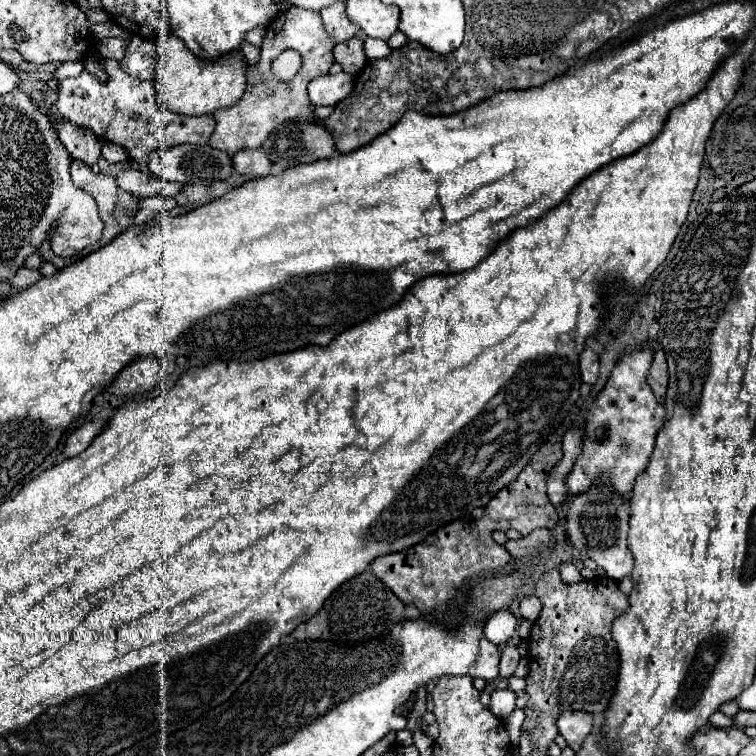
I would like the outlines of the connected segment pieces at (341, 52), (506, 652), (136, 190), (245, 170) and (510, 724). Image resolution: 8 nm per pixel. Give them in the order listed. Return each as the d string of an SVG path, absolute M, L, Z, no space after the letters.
M360 38L336 44L334 48L334 60L342 66L344 72L348 74L358 74L366 66L366 56L364 56L364 42Z
M506 646L502 650L502 658L500 658L500 676L502 678L510 678L514 674L514 668L518 666L520 654L516 646Z
M100 158L98 166L104 174L110 174L116 178L118 188L134 194L134 196L154 196L154 194L164 194L164 196L176 196L182 190L182 184L170 184L164 180L158 180L150 176L146 170L140 170L138 166L132 164L110 164L108 160Z
M262 148L254 150L242 150L232 156L234 170L244 176L266 176L270 174L270 160L266 160L266 152Z
M516 708L508 718L505 719L504 725L509 733L511 744L517 746L521 737L522 724L525 720L524 711Z

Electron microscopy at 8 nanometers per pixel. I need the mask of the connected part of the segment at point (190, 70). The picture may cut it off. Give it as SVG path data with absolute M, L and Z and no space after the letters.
M166 36L156 42L156 96L158 104L174 114L182 116L202 116L212 114L218 108L234 106L246 88L246 64L240 52L230 54L218 62L202 62L198 60L182 40L176 36Z

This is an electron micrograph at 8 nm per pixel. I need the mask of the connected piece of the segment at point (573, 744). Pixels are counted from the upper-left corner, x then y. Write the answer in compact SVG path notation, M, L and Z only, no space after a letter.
M564 710L558 716L558 730L566 738L568 746L572 750L578 750L582 746L582 740L592 730L592 716L588 712L576 712L576 710Z

